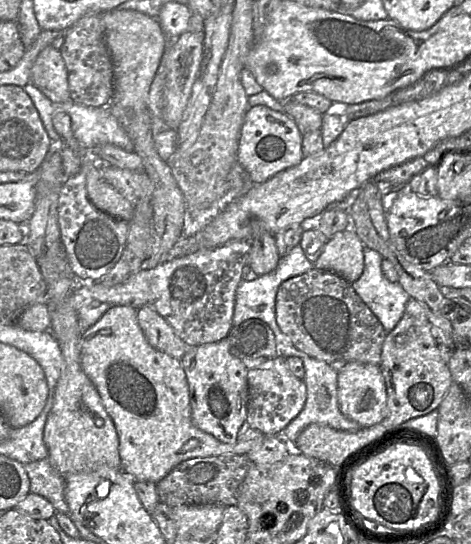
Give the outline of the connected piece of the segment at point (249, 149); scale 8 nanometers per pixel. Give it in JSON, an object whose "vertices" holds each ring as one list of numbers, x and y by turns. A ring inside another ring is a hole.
{"vertices":[[265,105,249,106,241,129,237,161,247,172,250,182,263,183,277,173,299,164,302,158,302,134,290,116]]}

